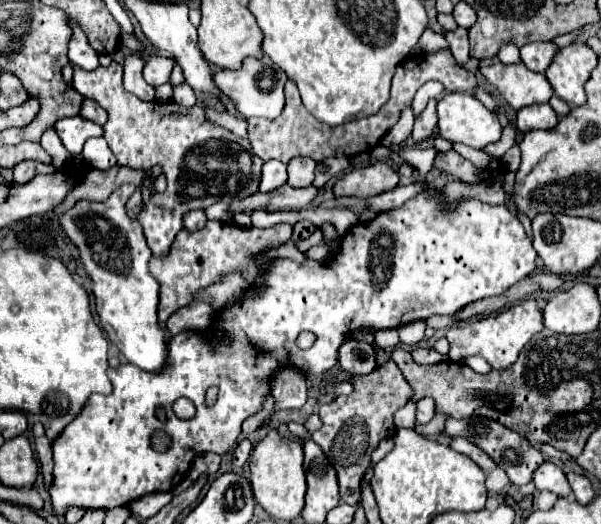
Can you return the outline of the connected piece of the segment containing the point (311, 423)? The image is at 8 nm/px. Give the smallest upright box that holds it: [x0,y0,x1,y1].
[295,414,322,444]

